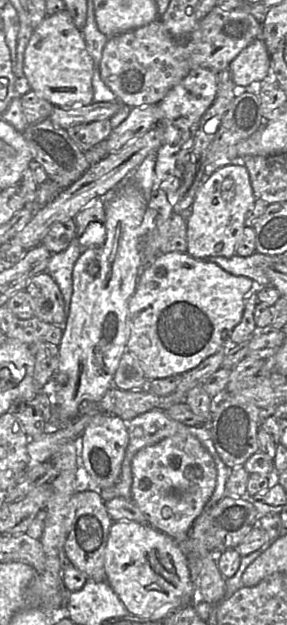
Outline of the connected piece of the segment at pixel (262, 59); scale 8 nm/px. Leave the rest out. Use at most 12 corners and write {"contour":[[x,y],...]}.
{"contour":[[261,37],[230,64],[236,88],[271,75],[271,55]]}

